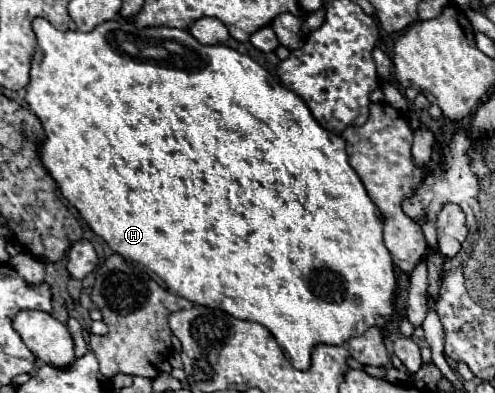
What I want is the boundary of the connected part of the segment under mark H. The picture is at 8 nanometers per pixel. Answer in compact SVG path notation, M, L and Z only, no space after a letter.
M35 18L33 32L39 50L31 62L31 82L25 100L41 118L47 134L47 140L41 144L41 160L55 178L61 194L79 210L81 218L111 246L111 250L121 254L127 262L137 262L153 270L169 290L195 304L221 308L239 320L263 324L297 370L307 370L311 366L311 352L315 346L341 346L373 326L385 328L391 322L397 300L397 272L381 238L381 212L367 196L357 172L351 168L345 140L325 130L295 92L275 82L253 58L223 44L203 46L187 30L179 28L135 28L133 24L109 20L91 32L61 32L45 18Z

